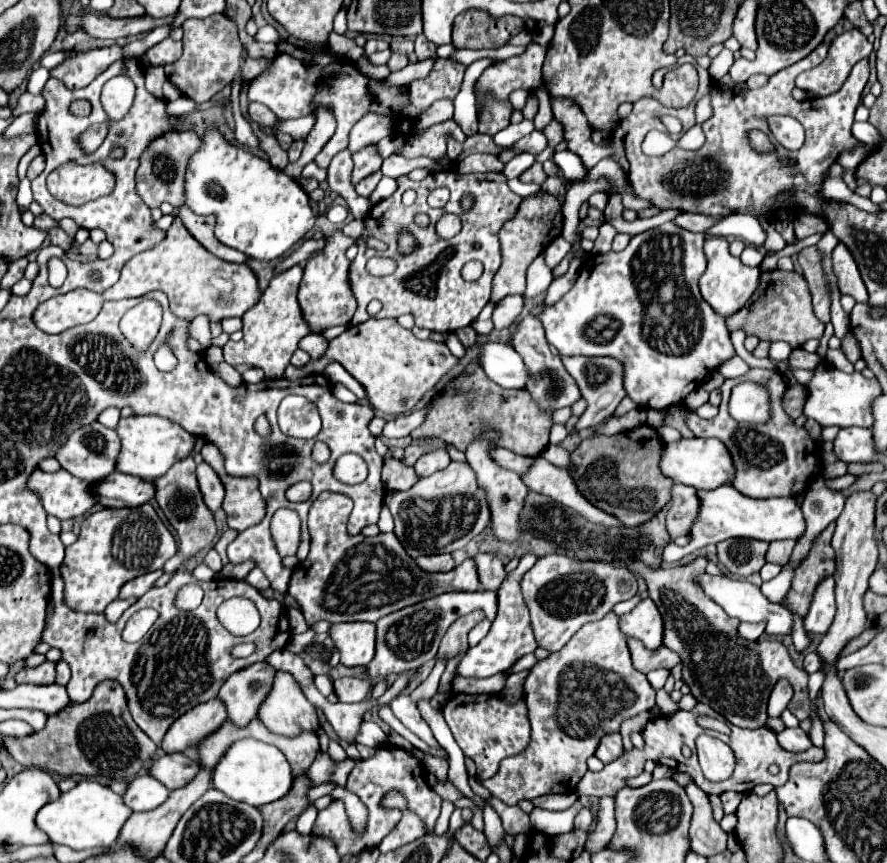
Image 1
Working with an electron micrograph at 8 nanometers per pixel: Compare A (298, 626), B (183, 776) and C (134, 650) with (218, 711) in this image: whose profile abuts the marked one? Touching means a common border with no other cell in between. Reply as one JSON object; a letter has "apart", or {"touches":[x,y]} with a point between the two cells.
{"A":"apart","B":{"touches":[173,752]},"C":{"touches":[184,714]}}

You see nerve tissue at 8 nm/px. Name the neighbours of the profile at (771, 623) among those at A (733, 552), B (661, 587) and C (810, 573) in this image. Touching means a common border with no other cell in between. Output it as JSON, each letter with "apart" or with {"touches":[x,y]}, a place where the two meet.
{"A":{"touches":[735,576]},"B":{"touches":[714,600]},"C":{"touches":[788,609]}}

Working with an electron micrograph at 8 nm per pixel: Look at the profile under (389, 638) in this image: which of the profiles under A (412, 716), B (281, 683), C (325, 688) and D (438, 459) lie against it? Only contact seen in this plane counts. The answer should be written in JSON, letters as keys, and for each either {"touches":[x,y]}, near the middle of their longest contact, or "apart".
{"A":"apart","B":"apart","C":"apart","D":"apart"}

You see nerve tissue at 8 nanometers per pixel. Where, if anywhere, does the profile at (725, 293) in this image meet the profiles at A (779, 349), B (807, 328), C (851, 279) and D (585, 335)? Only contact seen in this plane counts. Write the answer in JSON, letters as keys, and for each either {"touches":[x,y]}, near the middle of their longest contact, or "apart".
{"A":"apart","B":{"touches":[748,299]},"C":"apart","D":{"touches":[698,285]}}

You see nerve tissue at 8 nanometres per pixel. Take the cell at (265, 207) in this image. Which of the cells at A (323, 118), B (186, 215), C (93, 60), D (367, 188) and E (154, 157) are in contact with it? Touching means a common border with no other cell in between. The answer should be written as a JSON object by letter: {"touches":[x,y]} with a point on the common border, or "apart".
{"A":{"touches":[288,175]},"B":{"touches":[213,231]},"C":"apart","D":"apart","E":{"touches":[185,180]}}

